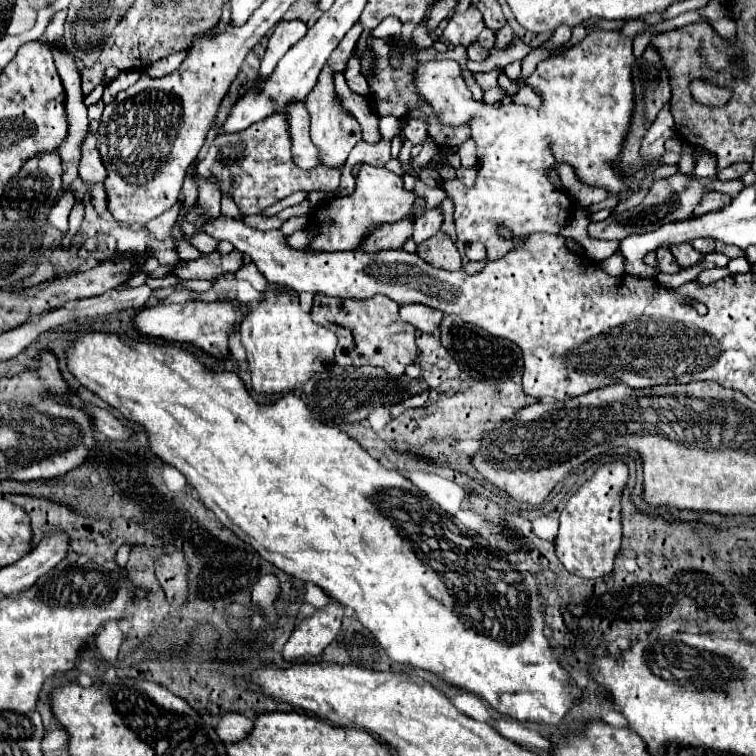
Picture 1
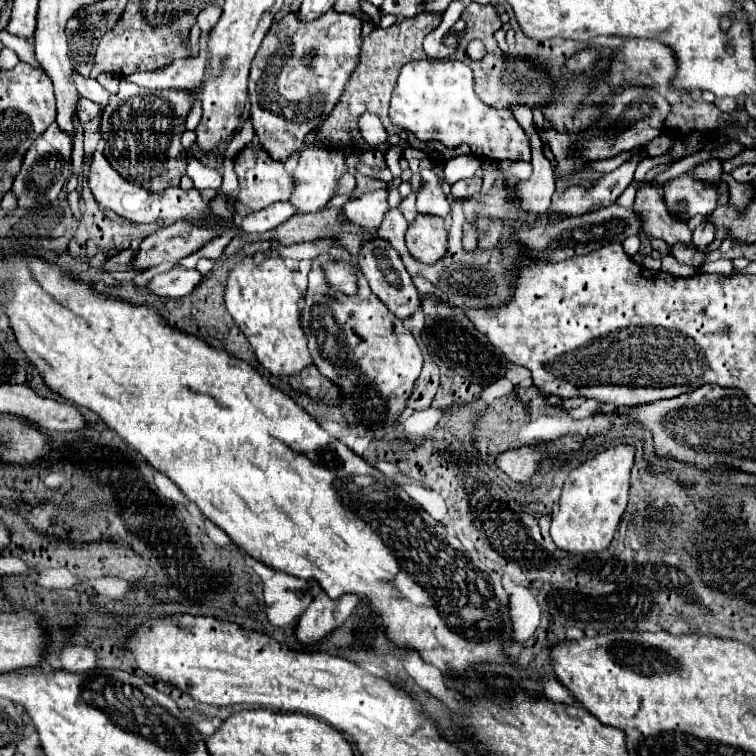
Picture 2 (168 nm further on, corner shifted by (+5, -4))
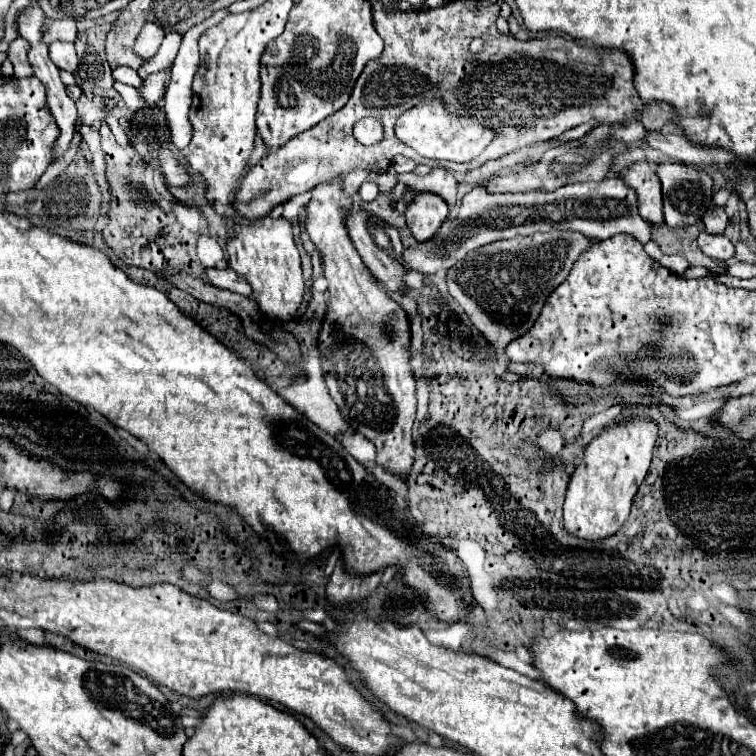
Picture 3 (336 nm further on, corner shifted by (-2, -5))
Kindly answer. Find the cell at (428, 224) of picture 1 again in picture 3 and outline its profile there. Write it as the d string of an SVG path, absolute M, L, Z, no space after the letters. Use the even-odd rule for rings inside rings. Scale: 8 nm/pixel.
M434 169L428 177L416 177L413 172L398 175L398 183L412 183L416 191L426 191L442 197L448 207L454 207L456 203L456 179L446 169Z

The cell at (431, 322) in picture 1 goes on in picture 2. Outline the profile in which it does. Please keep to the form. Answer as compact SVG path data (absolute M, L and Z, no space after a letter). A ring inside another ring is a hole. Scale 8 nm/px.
M371 238L357 256L357 266L359 270L365 274L373 294L399 318L409 318L411 314L415 314L421 308L421 298L419 292L415 290L415 284L409 276L409 272L405 270L405 264L399 256L399 252L383 238Z

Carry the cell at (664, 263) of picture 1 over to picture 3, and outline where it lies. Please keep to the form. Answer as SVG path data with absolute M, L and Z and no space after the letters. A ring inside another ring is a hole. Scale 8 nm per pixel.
M700 231L698 235L698 249L712 257L712 259L718 259L718 261L724 261L724 259L730 259L734 255L734 245L730 243L728 237L724 235L708 235L704 231Z

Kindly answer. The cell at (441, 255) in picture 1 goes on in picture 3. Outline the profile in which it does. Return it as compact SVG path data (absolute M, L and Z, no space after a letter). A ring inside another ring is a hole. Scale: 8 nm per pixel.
M418 193L414 203L406 209L406 225L418 243L426 243L428 239L432 239L446 219L448 205L442 203L438 195Z

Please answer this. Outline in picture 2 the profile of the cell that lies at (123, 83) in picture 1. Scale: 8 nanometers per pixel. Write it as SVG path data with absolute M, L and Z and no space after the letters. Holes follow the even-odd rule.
M73 72L73 74L71 74L71 82L75 82L75 88L77 88L77 92L79 92L81 96L89 98L91 102L95 102L95 104L99 104L99 106L107 106L109 94L107 94L107 90L103 90L103 86L101 86L97 80L85 78L85 76L81 76L79 72Z

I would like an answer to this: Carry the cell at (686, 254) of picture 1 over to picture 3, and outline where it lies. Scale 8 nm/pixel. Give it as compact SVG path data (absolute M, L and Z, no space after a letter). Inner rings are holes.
M636 161L628 171L620 173L620 177L634 187L638 195L638 213L646 219L652 227L664 225L664 211L662 211L662 185L648 161Z

